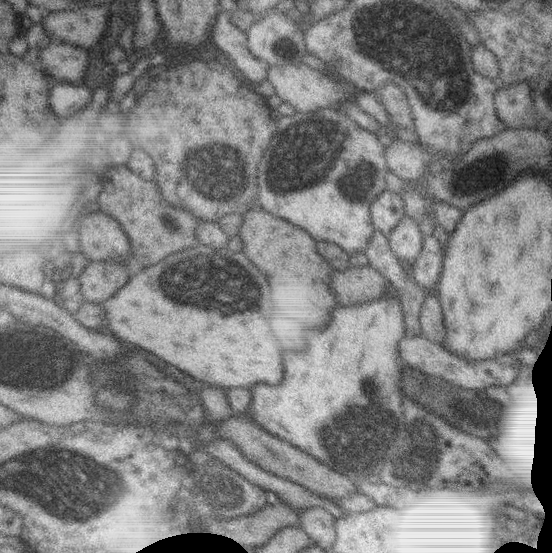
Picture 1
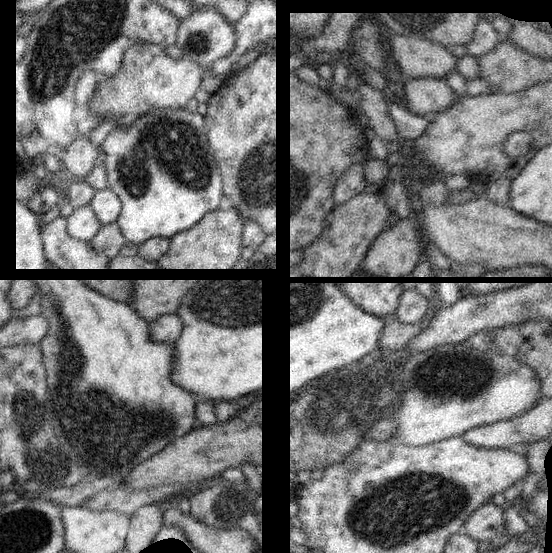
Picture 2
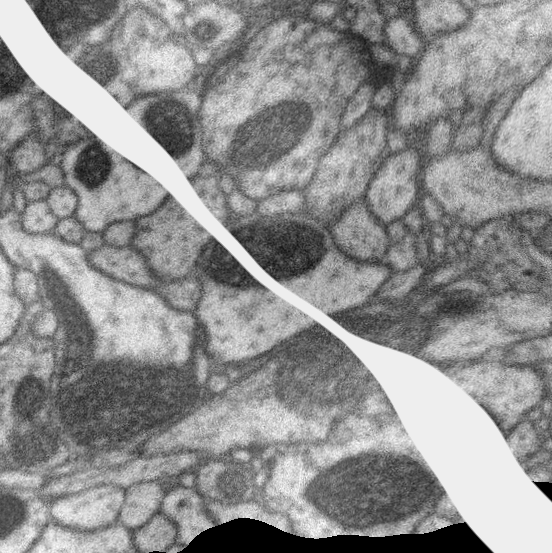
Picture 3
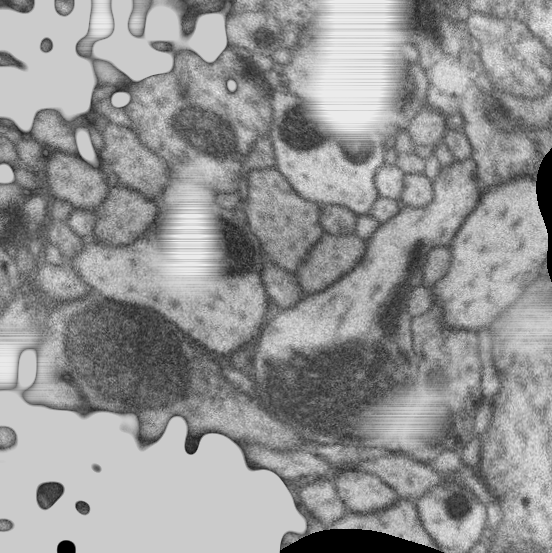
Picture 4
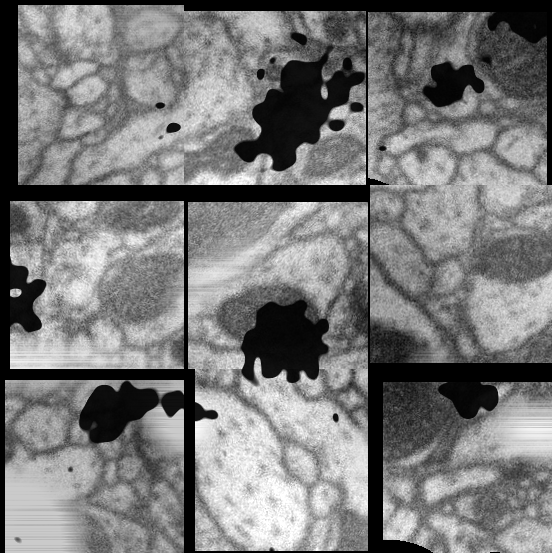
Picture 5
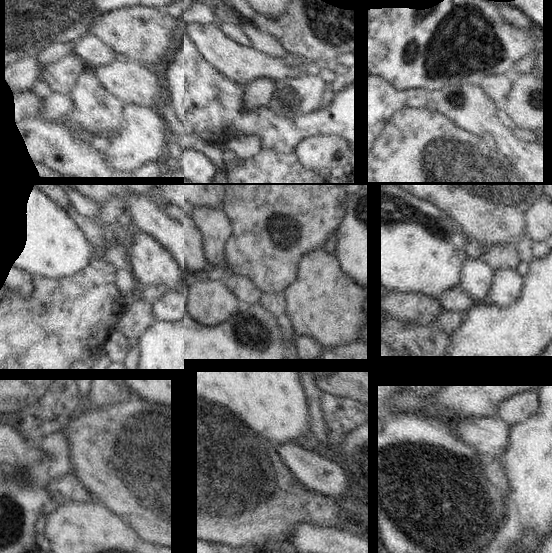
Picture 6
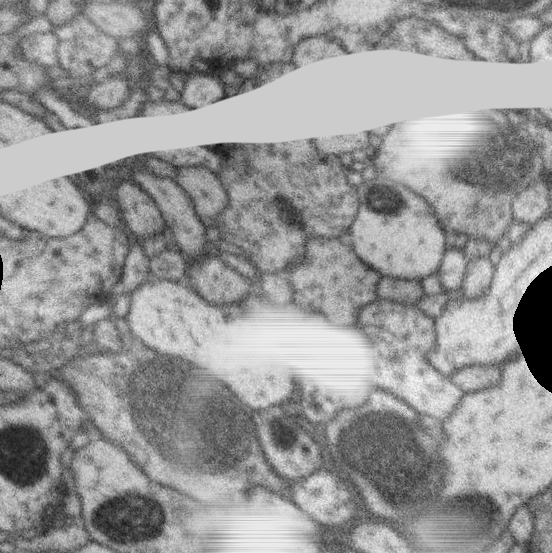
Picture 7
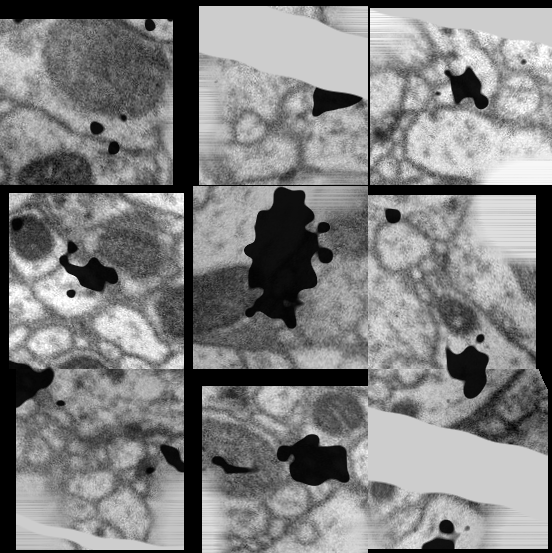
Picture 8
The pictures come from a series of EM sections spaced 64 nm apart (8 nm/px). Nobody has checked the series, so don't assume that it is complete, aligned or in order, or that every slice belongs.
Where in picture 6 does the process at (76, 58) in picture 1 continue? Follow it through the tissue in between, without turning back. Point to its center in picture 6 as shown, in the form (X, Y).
(145, 135)

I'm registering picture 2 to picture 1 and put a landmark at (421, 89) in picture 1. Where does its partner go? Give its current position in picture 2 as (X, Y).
(70, 80)

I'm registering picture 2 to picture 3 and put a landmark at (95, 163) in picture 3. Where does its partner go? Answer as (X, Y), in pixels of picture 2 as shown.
(135, 169)

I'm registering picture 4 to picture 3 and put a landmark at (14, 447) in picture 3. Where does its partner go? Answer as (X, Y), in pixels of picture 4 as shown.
(444, 427)

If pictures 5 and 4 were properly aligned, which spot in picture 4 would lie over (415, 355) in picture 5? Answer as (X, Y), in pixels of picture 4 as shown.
(297, 356)

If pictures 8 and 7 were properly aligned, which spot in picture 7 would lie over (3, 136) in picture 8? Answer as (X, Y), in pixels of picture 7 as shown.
(86, 469)

